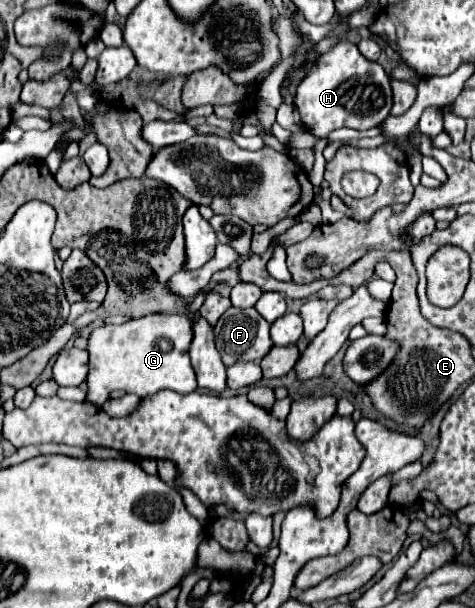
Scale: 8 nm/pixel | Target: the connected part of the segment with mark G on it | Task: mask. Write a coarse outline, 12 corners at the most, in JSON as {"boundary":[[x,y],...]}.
{"boundary":[[186,315],[88,337],[86,401],[192,393]]}

